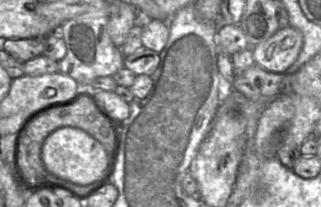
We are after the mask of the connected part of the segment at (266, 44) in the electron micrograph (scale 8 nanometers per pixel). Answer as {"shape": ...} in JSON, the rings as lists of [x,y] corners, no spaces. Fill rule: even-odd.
{"shape":[[[287,26],[269,39],[252,47],[254,62],[275,73],[285,73],[295,62],[303,47],[302,33]]]}

